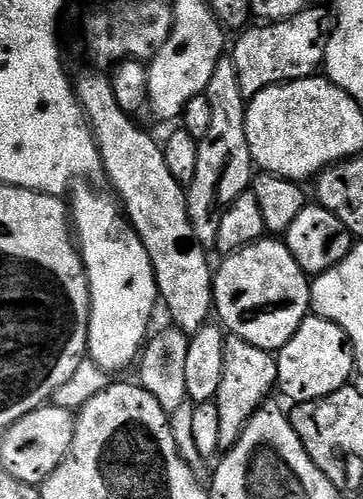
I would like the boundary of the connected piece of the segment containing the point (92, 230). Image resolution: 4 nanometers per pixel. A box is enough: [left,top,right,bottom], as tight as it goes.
[68,185,160,376]

